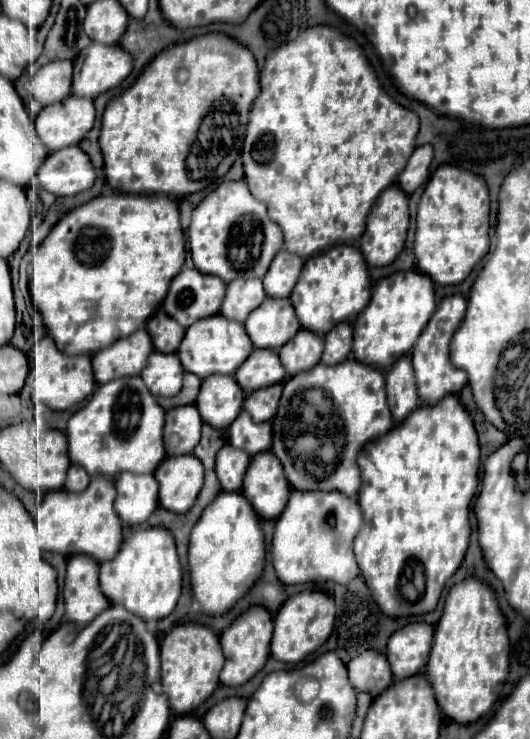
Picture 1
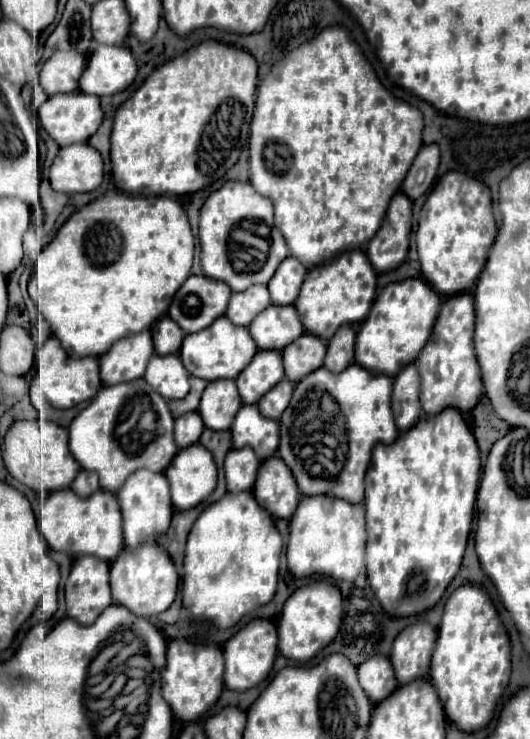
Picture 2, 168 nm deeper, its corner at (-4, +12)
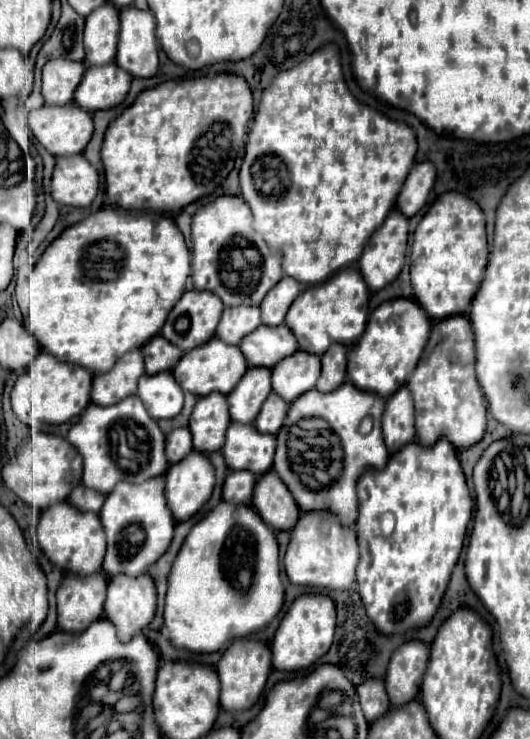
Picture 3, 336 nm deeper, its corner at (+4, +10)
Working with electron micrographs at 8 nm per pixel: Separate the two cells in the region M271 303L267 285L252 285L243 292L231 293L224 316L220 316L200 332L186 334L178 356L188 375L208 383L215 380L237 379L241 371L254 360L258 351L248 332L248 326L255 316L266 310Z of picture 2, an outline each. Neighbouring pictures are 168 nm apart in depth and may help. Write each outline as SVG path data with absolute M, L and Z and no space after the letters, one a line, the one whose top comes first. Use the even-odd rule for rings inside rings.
M252 285L243 292L231 293L224 316L235 326L248 328L255 316L271 305L267 285Z
M220 316L200 332L186 334L178 356L190 377L211 383L215 380L237 379L241 371L254 360L257 351L248 328L235 326L227 316Z

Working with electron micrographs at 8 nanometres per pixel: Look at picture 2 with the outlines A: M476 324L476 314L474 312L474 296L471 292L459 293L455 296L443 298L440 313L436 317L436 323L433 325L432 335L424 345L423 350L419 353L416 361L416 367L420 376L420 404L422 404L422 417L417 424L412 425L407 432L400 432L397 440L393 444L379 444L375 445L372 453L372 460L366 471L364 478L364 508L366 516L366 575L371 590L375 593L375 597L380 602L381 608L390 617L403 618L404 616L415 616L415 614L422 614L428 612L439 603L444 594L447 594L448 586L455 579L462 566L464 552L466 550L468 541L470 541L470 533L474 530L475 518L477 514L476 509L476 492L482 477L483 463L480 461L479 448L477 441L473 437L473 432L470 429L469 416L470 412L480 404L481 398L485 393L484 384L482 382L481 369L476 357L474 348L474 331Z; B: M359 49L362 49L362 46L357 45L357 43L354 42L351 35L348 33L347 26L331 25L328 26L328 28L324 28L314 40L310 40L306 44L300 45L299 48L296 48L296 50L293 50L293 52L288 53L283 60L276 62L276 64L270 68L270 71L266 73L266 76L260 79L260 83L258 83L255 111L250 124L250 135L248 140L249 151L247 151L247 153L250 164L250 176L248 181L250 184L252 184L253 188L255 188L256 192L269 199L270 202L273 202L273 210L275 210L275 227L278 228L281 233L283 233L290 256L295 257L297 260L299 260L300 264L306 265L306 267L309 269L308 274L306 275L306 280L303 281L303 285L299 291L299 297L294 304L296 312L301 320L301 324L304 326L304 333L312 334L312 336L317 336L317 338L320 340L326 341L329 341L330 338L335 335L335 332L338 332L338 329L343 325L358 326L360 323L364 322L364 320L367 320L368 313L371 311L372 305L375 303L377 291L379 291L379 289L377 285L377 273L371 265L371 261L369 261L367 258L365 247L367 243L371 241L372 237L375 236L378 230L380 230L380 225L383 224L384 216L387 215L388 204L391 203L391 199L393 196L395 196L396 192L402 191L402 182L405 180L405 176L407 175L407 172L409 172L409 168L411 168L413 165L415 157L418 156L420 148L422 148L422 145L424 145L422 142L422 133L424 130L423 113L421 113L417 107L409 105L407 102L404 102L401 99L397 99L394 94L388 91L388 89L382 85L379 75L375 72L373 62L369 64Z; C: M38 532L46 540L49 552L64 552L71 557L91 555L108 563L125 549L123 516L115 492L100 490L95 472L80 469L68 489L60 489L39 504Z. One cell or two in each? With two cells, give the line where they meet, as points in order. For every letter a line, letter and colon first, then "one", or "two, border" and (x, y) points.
A: two, border (425, 416), (435, 415), (445, 407), (454, 407), (466, 416)
B: two, border (364, 250), (361, 248), (349, 248), (309, 270)
C: two, border (69, 489), (83, 497), (87, 497), (99, 490)

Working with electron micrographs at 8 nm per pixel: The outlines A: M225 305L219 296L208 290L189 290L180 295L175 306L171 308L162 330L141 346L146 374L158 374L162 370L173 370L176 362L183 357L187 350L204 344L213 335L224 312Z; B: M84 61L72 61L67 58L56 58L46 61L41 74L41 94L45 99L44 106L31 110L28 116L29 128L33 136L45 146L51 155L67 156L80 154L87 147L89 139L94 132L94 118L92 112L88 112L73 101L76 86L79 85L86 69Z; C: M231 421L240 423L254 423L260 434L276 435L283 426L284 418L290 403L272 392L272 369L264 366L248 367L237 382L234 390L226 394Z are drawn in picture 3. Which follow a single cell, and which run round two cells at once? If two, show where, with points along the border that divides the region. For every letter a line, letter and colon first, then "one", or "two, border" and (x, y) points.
A: two, border (159, 333), (175, 343), (184, 352)
B: two, border (72, 101), (63, 105), (45, 104)
C: two, border (271, 392), (261, 404), (261, 409), (254, 417), (254, 422)

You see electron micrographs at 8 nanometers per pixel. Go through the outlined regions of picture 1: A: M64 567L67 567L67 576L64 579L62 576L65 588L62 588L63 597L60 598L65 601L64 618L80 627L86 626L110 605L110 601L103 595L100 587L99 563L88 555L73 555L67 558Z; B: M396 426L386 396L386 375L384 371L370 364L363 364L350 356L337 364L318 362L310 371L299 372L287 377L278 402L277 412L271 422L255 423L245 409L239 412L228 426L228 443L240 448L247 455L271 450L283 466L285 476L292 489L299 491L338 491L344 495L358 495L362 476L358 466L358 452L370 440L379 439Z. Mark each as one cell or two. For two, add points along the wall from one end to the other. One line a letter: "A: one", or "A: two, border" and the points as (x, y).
A: one
B: two, border (271, 422), (271, 436), (271, 449)

